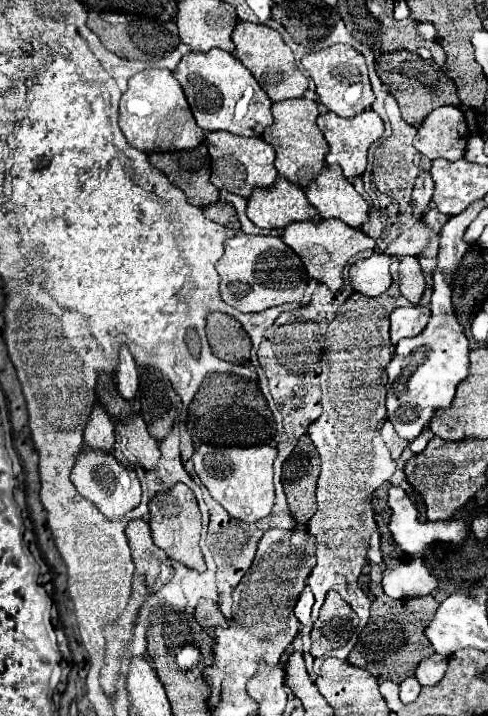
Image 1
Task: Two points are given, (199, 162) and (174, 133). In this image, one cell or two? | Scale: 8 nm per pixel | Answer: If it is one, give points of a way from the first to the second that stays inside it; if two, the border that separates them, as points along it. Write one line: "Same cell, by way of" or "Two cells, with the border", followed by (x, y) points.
Two cells, with the border (152, 153), (168, 153), (182, 150), (186, 151), (194, 149), (196, 148), (196, 146), (199, 146), (201, 143), (203, 143)

